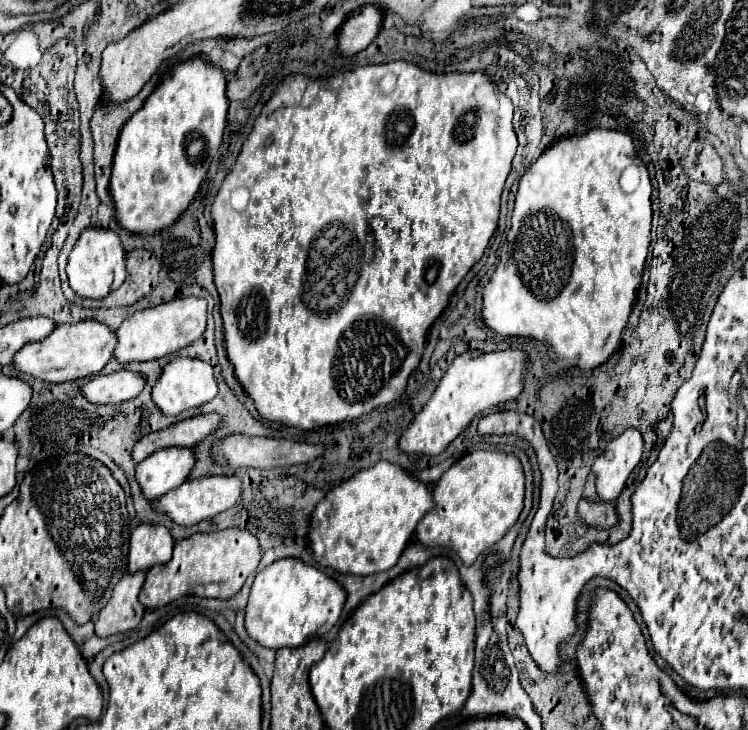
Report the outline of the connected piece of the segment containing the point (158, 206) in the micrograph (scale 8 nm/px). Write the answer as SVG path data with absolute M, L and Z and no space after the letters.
M189 58L161 80L145 104L125 122L115 158L109 192L119 224L135 234L153 234L179 218L197 194L227 122L225 74L221 68Z

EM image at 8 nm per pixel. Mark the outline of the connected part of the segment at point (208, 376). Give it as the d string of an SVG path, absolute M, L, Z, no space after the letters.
M175 358L163 368L163 374L157 380L151 396L157 408L167 416L177 416L185 410L201 406L217 396L217 382L213 378L213 368L207 362L195 358Z

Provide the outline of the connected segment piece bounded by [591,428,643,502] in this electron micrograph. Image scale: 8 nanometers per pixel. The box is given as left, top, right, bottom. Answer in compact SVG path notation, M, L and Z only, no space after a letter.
M637 428L625 430L619 438L611 440L605 452L595 460L595 488L601 500L617 500L627 478L643 456L643 436Z

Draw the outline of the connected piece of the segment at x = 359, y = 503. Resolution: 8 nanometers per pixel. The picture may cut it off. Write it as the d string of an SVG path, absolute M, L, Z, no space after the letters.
M387 460L357 472L335 486L313 510L309 542L315 560L333 570L369 576L393 568L409 544L419 520L433 508L431 490Z

